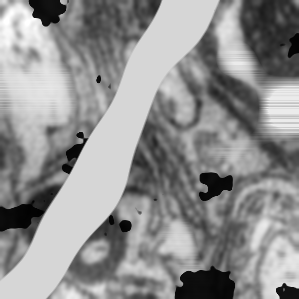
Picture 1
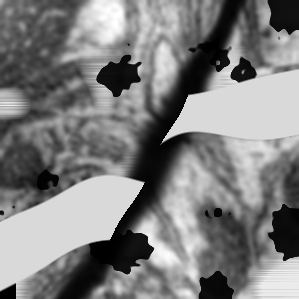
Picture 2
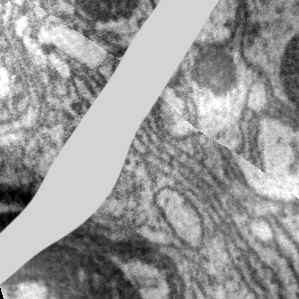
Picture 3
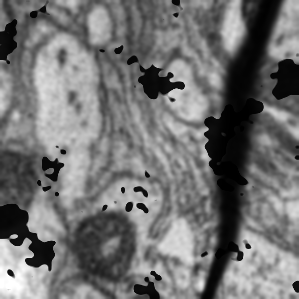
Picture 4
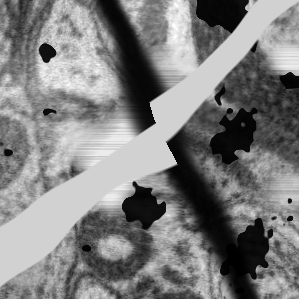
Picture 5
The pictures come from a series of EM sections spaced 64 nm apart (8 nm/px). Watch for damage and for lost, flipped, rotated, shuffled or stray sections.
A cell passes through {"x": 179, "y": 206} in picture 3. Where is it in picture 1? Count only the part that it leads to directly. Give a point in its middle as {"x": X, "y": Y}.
{"x": 178, "y": 104}

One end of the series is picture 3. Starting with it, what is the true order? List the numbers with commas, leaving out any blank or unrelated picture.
3, 2, 4, 1, 5

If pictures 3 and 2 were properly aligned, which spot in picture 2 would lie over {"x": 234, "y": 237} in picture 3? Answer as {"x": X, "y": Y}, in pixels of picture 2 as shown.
{"x": 194, "y": 24}

